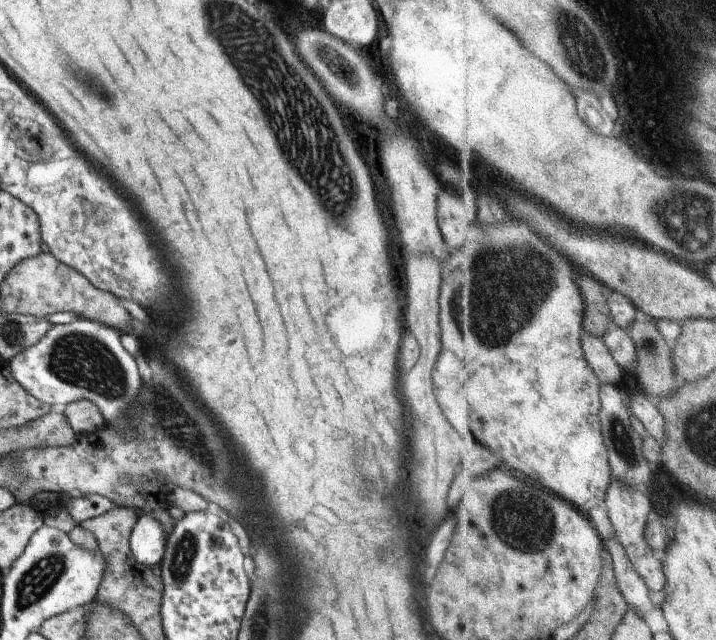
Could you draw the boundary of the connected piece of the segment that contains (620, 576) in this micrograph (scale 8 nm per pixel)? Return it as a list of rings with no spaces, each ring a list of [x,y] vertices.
[[[614,530],[610,539],[606,542],[607,550],[613,555],[614,571],[616,579],[629,608],[633,607],[645,616],[655,606],[649,599],[647,583],[637,572],[634,562],[629,558],[623,543],[619,540]]]

